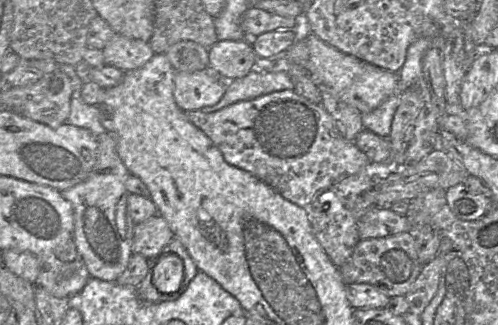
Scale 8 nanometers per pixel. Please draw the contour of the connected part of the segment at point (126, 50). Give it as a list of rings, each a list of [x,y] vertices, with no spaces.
[[[117,33],[102,52],[105,65],[116,67],[123,72],[142,67],[154,55],[149,42],[128,38]]]

